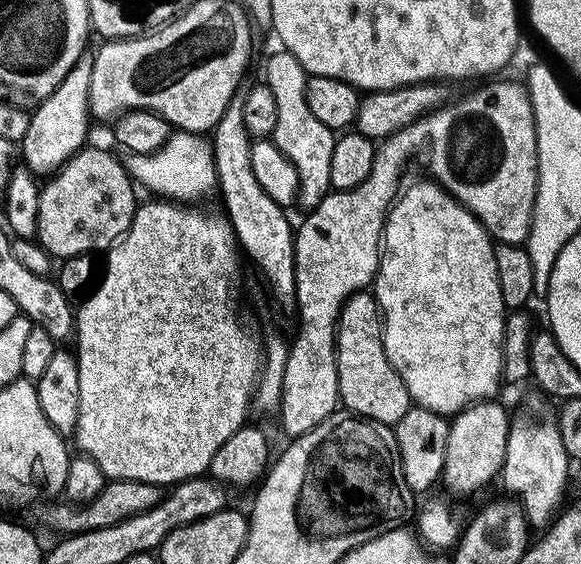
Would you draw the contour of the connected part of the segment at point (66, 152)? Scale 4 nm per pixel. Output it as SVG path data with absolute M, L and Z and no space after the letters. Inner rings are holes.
M86 49L81 53L79 59L76 60L74 67L71 67L71 71L64 76L63 83L61 83L51 95L42 98L38 104L40 106L36 111L30 114L27 133L24 135L24 139L19 143L19 151L23 153L24 161L22 162L26 165L26 168L36 176L45 177L56 172L57 169L65 164L67 158L73 157L78 150L84 148L86 144L87 127L89 121L91 122L89 93L92 67L94 67L94 52Z

